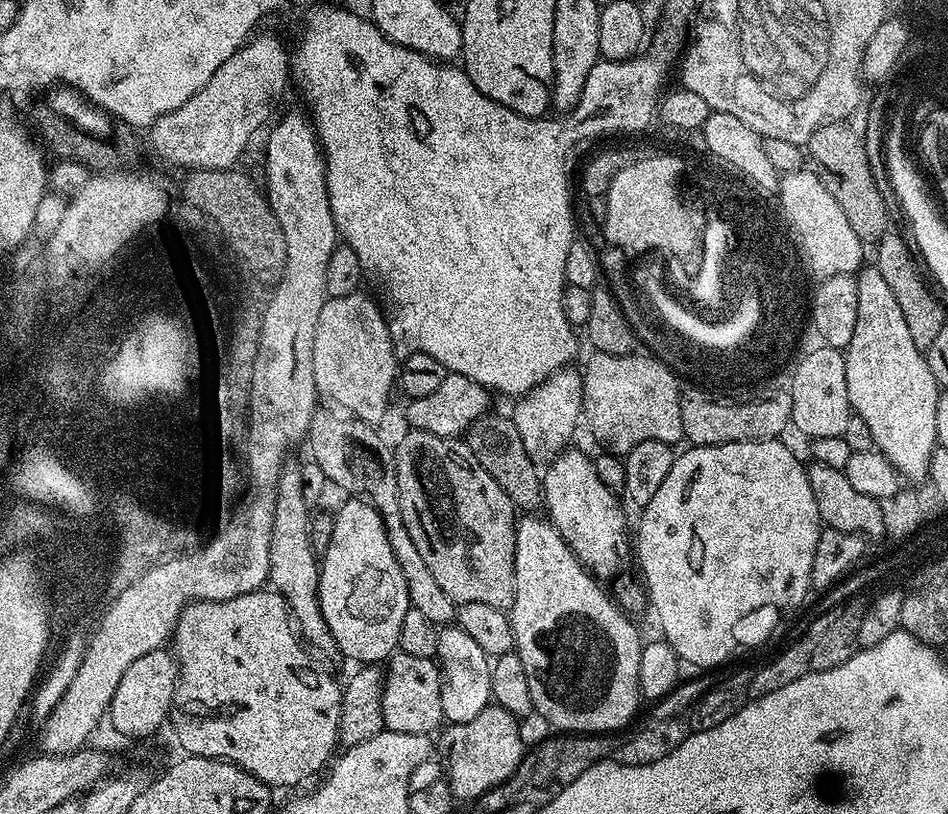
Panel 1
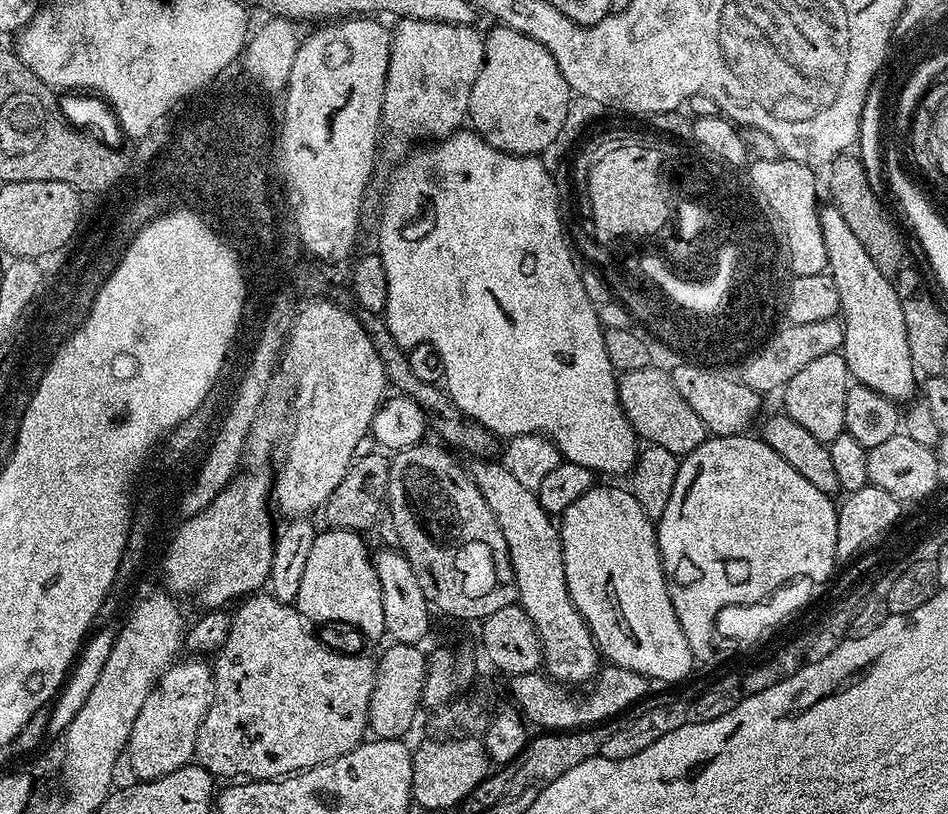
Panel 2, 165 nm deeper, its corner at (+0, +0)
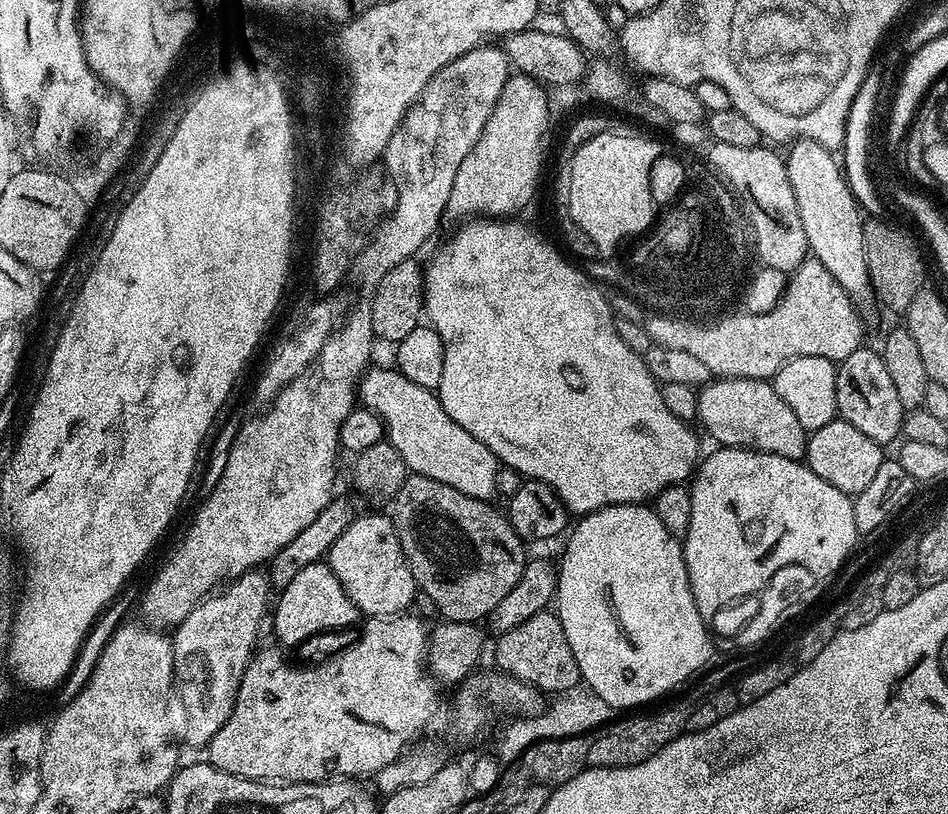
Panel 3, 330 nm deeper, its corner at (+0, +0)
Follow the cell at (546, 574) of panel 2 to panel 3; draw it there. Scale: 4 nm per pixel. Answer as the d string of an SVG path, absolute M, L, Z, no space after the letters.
M372 366L360 377L358 400L384 423L387 443L392 444L398 454L402 454L402 462L406 462L409 473L434 478L434 482L446 482L446 486L454 486L454 490L462 490L462 494L470 494L470 498L491 501L497 495L496 483L502 469L500 459L493 454L490 446L478 442L478 438L474 438L470 430L462 430L462 426L458 426L458 422L454 422L454 418L446 414L439 395L433 389L410 382L410 378L406 378L406 374L402 374L394 366Z

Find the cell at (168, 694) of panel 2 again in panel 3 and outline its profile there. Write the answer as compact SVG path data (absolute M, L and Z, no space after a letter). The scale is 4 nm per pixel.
M263 571L244 572L234 580L229 580L219 590L202 601L175 629L176 636L171 639L174 654L175 683L178 685L178 700L184 707L184 736L192 748L207 749L209 742L222 730L222 726L230 718L236 705L236 695L244 672L248 669L248 661L257 651L256 635L260 632L260 623L264 620L264 611L269 611L268 592L270 580Z

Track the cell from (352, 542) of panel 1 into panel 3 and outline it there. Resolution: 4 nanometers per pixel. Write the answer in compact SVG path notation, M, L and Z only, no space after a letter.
M324 562L298 570L298 574L290 578L279 596L280 601L277 604L275 601L274 604L276 617L273 618L272 624L276 627L276 636L281 640L281 645L300 644L315 632L324 632L327 628L344 628L347 624L354 623L356 616L358 617L356 604L346 594L332 569Z

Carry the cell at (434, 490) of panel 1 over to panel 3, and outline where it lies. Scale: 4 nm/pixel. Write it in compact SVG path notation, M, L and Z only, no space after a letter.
M412 474L402 490L398 490L392 506L390 519L396 525L417 589L432 599L433 606L441 612L444 620L467 624L483 621L483 616L484 619L491 617L494 606L498 606L514 586L518 586L518 578L522 578L526 563L525 541L512 528L507 515L501 509L499 512L491 508L493 505L489 501L470 498L470 494L454 490L454 486L446 486L446 482L434 482L434 478Z

